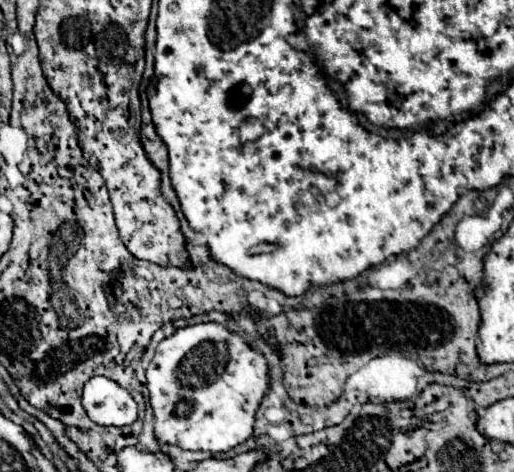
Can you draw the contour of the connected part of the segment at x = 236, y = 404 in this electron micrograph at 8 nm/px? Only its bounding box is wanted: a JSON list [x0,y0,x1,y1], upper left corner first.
[146,323,268,453]

